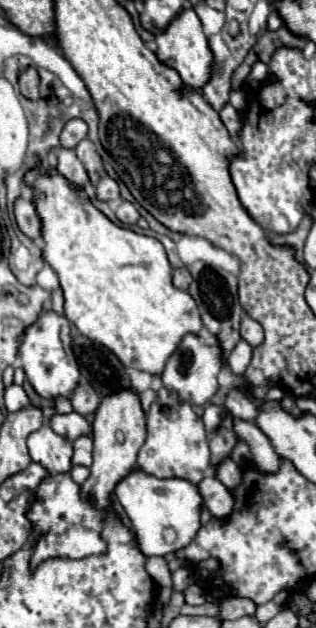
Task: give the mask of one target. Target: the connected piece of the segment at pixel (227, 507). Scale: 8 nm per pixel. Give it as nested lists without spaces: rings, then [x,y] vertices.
[[[206,476],[200,484],[200,494],[204,498],[204,504],[210,512],[212,518],[224,518],[230,516],[232,508],[234,508],[234,498],[230,494],[230,490],[216,478],[216,476]]]

